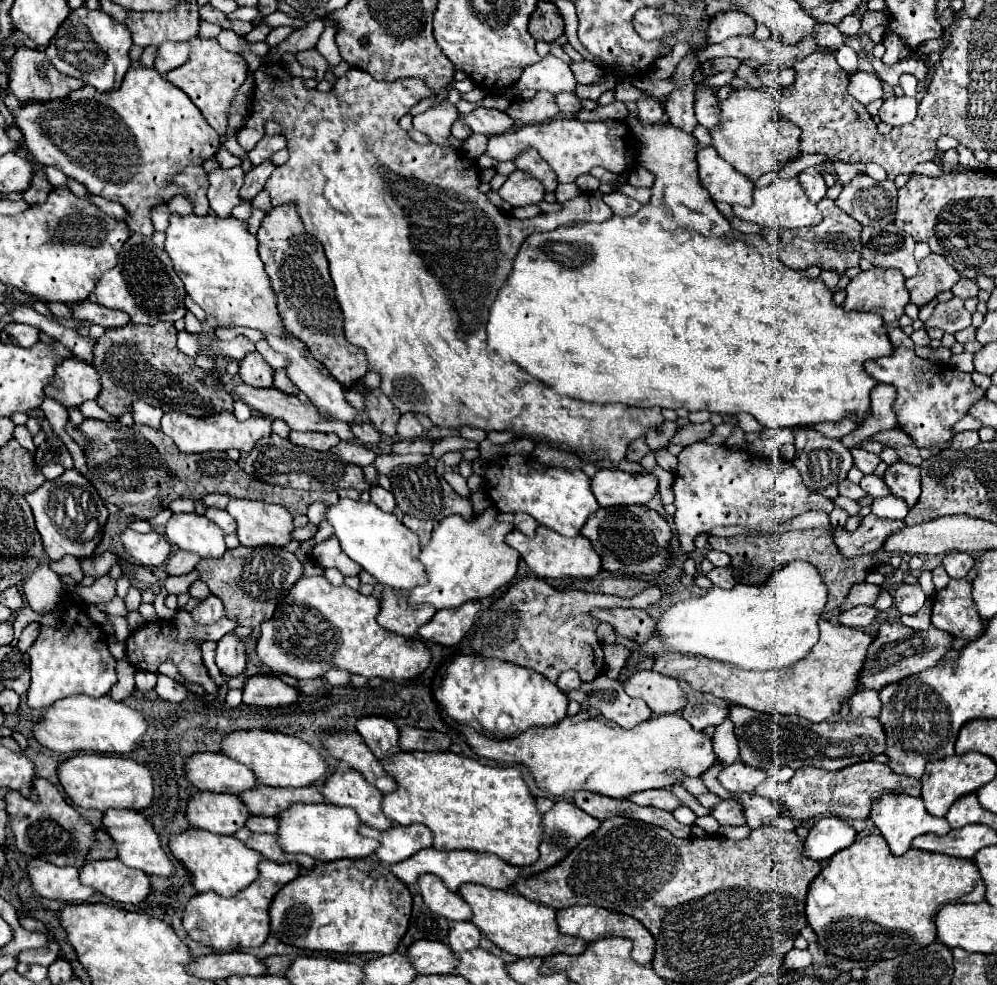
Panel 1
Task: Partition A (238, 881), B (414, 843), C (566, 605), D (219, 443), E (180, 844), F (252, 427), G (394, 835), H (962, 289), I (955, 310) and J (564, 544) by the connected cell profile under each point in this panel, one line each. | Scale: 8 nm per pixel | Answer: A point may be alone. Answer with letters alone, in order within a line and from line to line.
A E
B G
C
D F
H
I
J

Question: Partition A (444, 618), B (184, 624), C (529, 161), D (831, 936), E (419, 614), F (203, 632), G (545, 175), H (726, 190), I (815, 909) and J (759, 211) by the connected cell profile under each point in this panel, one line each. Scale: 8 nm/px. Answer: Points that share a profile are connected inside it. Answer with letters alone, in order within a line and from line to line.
A
B F
C G
D I
E
H
J

